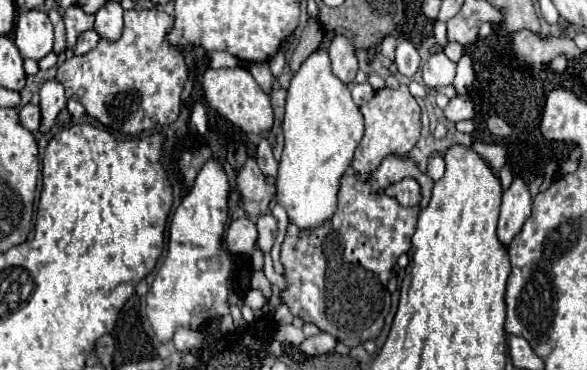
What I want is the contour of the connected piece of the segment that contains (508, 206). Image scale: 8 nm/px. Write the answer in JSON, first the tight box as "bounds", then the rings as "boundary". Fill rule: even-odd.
{"bounds":[498,179,532,247],"boundary":[[[514,179],[508,191],[502,195],[502,207],[500,207],[500,223],[498,223],[498,239],[504,247],[512,243],[512,239],[520,233],[524,221],[530,217],[532,209],[532,197],[528,193],[528,187],[522,179]]]}

